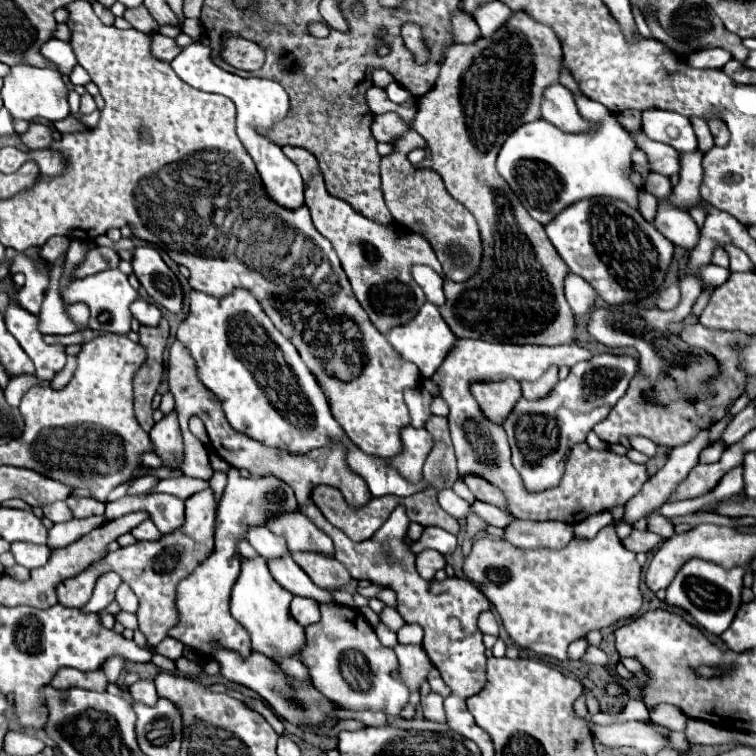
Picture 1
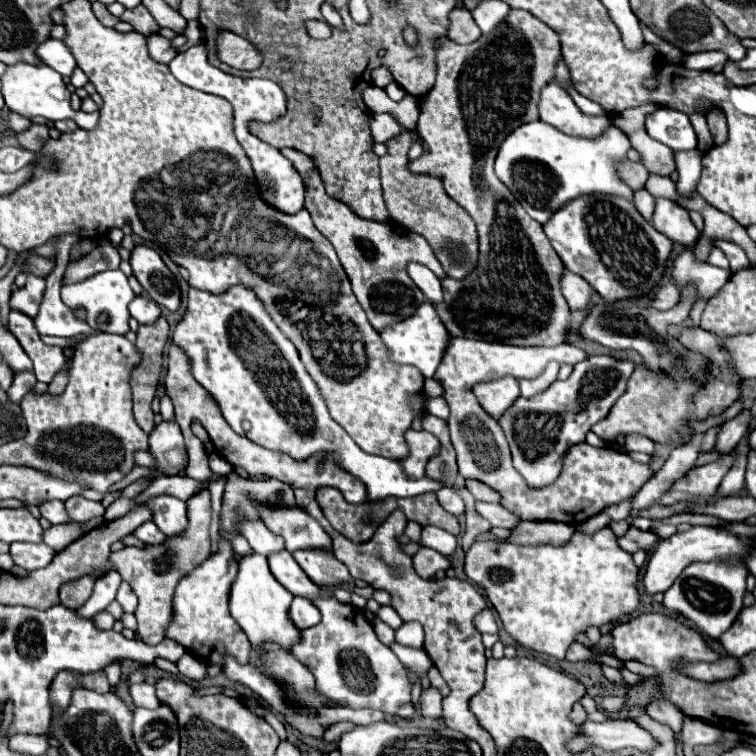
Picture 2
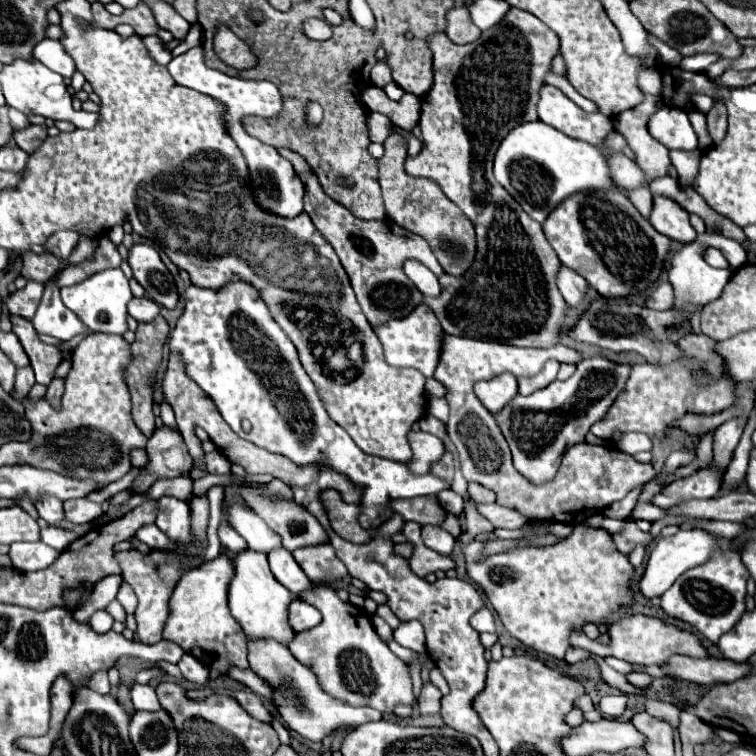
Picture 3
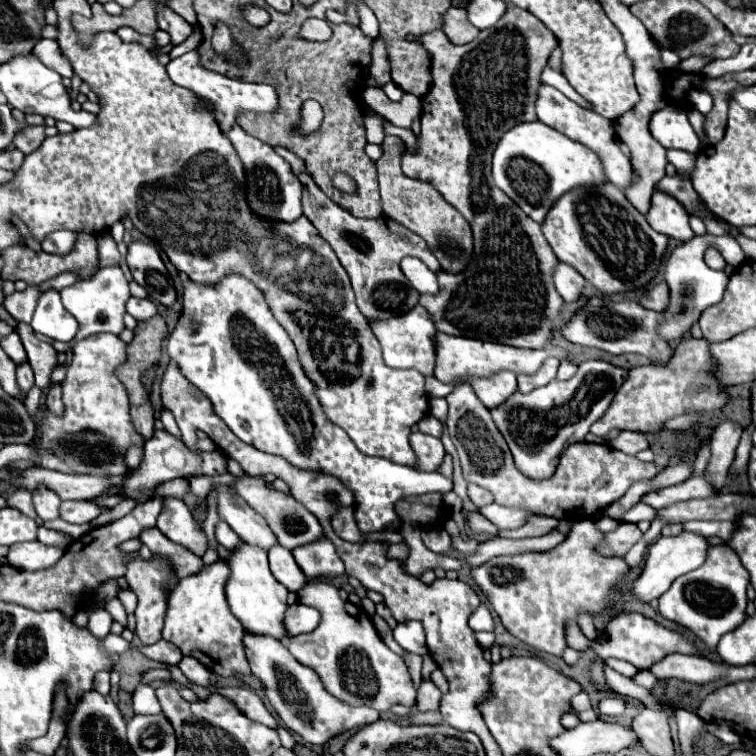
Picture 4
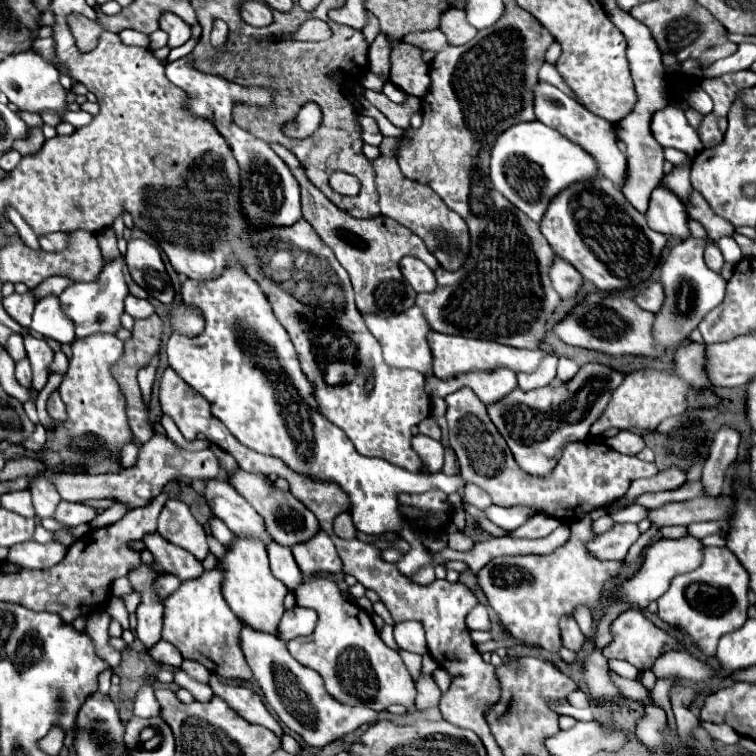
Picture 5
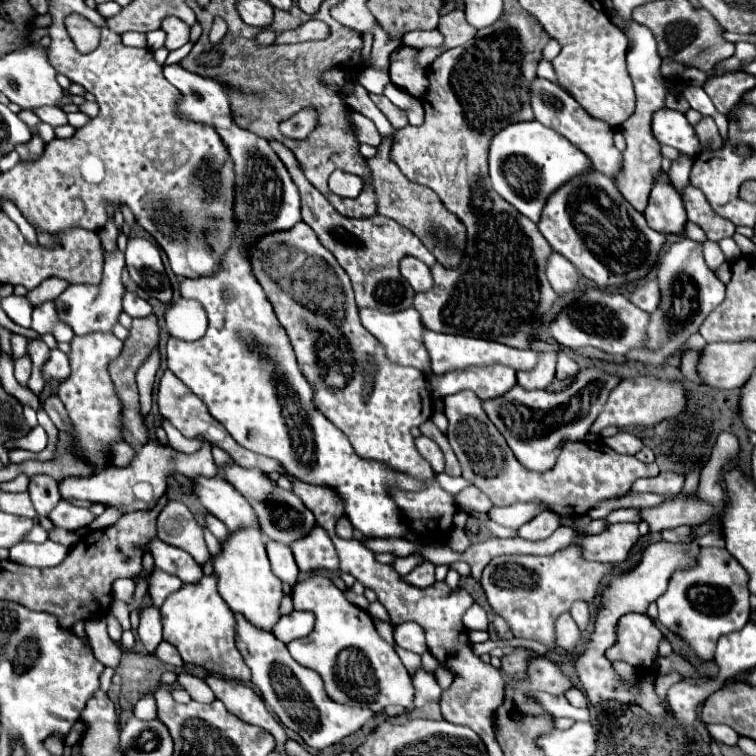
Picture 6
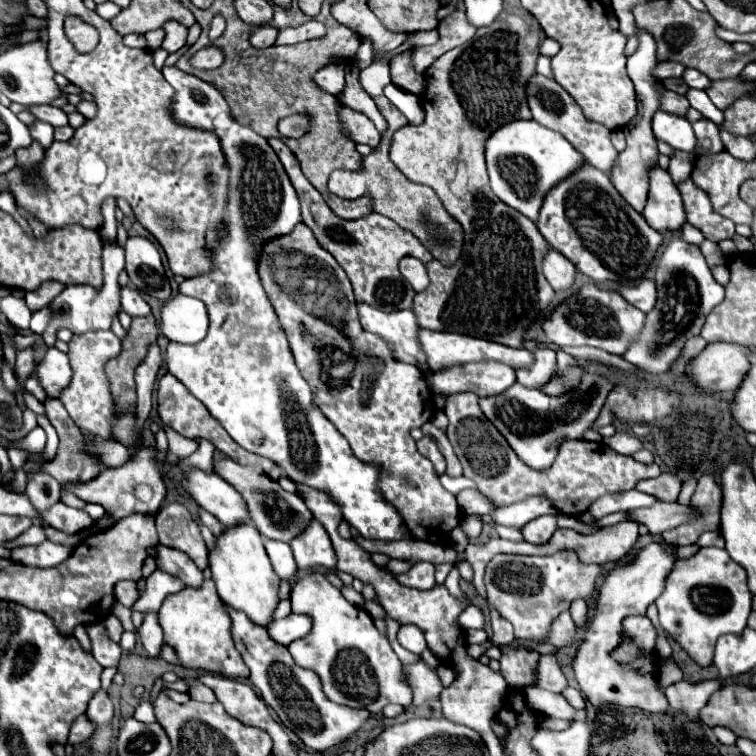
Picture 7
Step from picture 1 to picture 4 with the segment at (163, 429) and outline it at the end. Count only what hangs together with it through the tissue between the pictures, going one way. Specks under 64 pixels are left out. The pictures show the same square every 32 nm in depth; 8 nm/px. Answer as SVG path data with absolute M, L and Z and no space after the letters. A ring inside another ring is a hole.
M158 430L154 432L154 436L144 444L144 462L128 472L128 480L124 484L124 490L122 494L126 494L128 498L136 498L140 502L148 500L156 488L156 484L160 482L166 482L166 480L172 480L172 478L192 478L192 476L204 476L204 474L224 474L228 472L228 466L226 466L226 458L220 454L220 452L206 452L204 456L194 456L186 446L184 442L180 442L176 436L172 436L168 430Z

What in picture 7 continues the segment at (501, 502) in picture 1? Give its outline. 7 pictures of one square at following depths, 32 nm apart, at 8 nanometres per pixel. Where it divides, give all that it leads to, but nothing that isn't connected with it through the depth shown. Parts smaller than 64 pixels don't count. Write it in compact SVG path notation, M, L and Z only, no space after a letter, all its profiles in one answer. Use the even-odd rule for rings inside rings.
M472 488L458 492L456 494L456 500L458 500L458 506L460 506L460 510L464 514L480 514L480 516L484 516L492 508L490 500L482 492L472 490Z

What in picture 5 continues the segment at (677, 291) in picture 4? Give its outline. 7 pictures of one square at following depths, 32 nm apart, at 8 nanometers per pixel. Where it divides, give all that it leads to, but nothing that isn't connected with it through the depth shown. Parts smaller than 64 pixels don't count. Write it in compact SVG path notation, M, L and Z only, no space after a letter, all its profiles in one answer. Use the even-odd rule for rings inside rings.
M731 236L722 237L717 241L709 237L705 239L690 237L670 250L670 254L662 262L662 272L660 272L660 282L664 284L664 290L666 290L666 302L662 310L656 314L656 322L654 322L654 340L668 350L680 346L680 342L684 342L690 336L690 332L700 324L704 314L724 300L726 280L720 272L710 270L703 257L706 244L710 241L720 248L726 262L738 264L744 258L740 246Z

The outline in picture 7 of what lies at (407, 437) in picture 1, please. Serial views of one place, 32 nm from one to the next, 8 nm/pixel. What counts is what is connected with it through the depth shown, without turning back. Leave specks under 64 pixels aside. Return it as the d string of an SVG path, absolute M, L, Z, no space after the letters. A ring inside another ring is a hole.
M420 438L416 444L418 444L418 450L434 464L434 470L438 474L444 474L444 456L442 456L442 452L438 452L436 442L430 438Z

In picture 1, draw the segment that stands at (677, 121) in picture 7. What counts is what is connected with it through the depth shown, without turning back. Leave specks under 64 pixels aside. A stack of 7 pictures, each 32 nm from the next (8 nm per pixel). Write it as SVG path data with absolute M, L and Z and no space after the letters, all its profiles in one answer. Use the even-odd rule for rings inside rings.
M648 110L642 114L642 132L658 142L666 142L680 152L696 152L698 142L688 118L678 112Z

